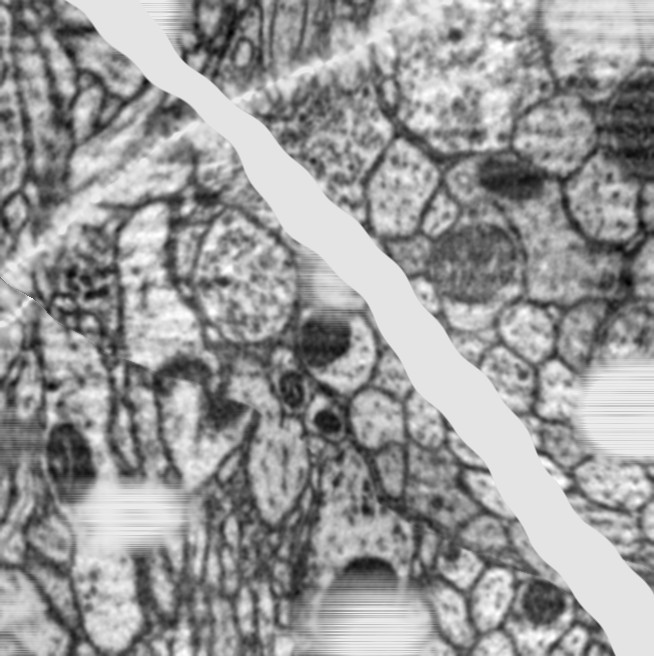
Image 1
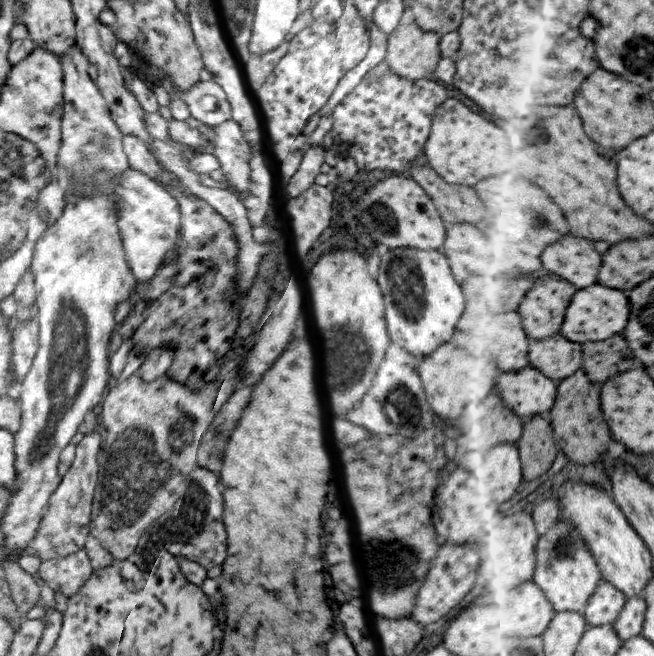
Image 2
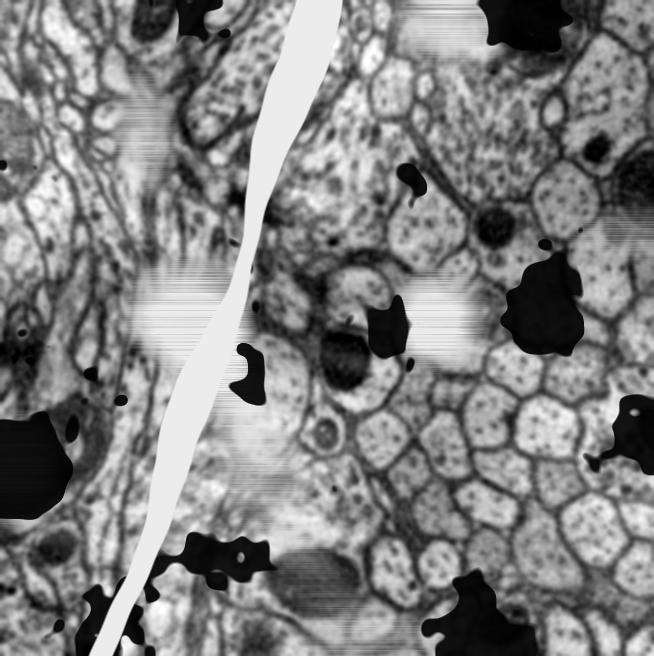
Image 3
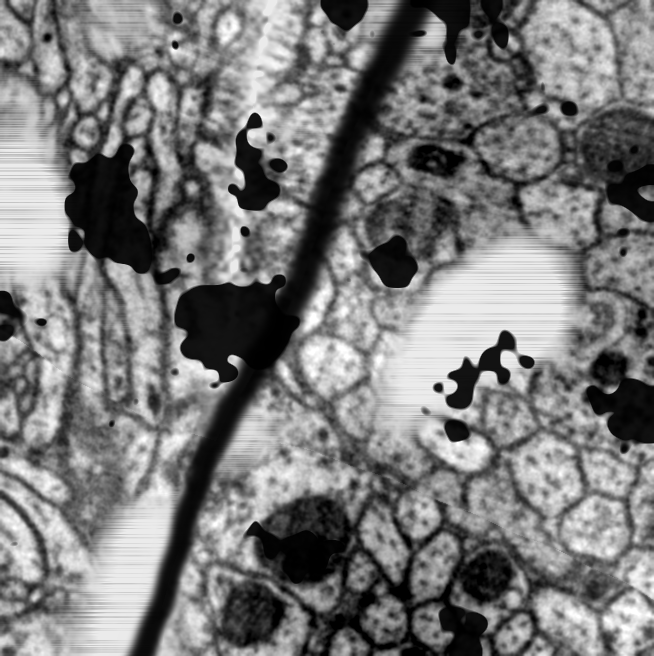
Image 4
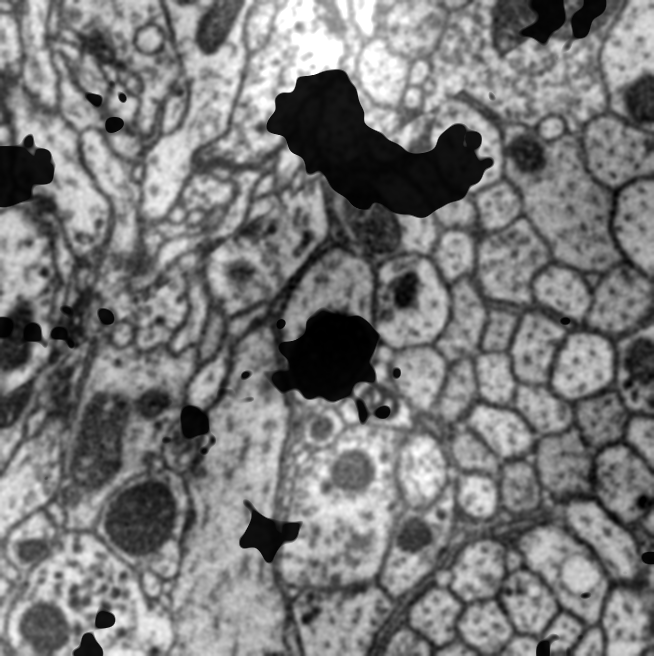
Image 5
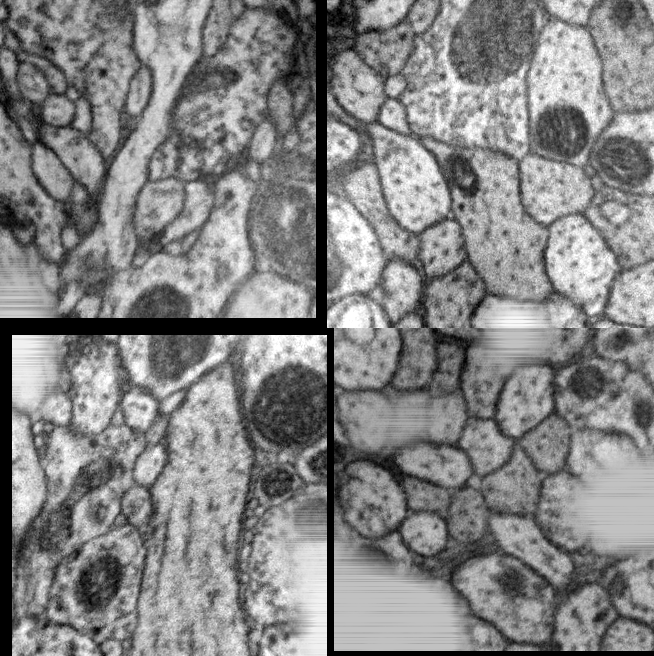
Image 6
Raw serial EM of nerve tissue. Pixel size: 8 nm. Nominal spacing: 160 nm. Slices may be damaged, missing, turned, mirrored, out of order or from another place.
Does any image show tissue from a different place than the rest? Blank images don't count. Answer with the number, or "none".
none

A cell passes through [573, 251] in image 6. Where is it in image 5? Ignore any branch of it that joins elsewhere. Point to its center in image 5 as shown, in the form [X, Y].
[648, 222]

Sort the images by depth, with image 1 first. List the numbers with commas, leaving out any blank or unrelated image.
1, 4, 3, 2, 5, 6

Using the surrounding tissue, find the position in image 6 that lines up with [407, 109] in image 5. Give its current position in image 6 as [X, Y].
[388, 125]

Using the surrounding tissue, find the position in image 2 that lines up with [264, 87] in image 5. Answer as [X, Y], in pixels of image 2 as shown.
[275, 118]

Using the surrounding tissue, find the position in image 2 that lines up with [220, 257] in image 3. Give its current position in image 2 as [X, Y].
[314, 213]

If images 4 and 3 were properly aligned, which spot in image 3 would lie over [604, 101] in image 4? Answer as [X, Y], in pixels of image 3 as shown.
[643, 144]

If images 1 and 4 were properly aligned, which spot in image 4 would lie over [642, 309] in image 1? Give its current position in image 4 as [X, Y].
[609, 299]

